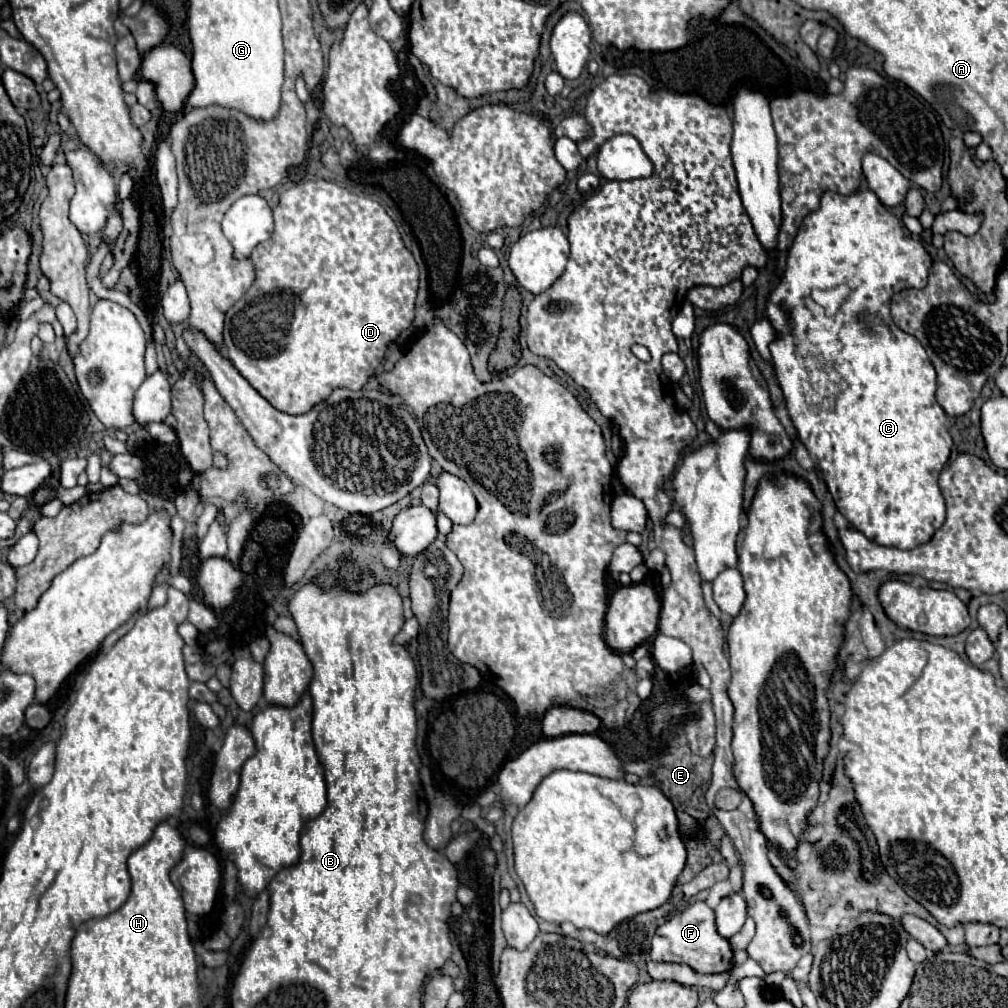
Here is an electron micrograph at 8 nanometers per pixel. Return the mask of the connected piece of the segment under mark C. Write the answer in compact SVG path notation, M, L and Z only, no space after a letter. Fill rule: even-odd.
M870 189L856 191L852 195L840 195L840 193L826 191L826 193L822 193L820 207L816 211L808 213L804 217L804 221L800 223L798 235L794 237L794 243L792 243L792 247L788 251L788 257L786 257L784 275L782 275L780 283L768 293L768 299L766 299L766 305L764 305L764 313L766 313L768 321L772 323L772 327L776 329L776 339L770 343L770 353L772 353L774 373L776 373L778 385L780 385L784 401L786 401L786 409L790 413L792 425L798 431L800 441L808 449L810 457L818 463L820 473L822 473L822 477L828 485L828 491L832 493L832 499L834 499L838 511L842 513L842 509L844 509L844 517L860 533L864 533L870 541L874 541L878 545L898 547L898 549L914 549L922 543L928 543L946 519L946 505L944 505L944 497L940 493L938 478L942 467L946 465L948 457L950 457L952 437L946 429L946 413L934 399L936 371L934 371L934 365L932 365L926 349L920 345L920 341L916 337L900 331L896 327L896 323L892 321L892 315L890 315L892 295L900 293L902 289L924 287L926 281L928 281L930 265L932 265L932 259L930 259L930 255L928 255L922 241L904 231L902 223L878 201L876 193L872 193ZM838 285L848 285L850 295L842 303L842 307L836 311L836 315L824 317L824 309L810 299L810 291L812 289L826 291L826 289L832 289L832 287L838 287Z

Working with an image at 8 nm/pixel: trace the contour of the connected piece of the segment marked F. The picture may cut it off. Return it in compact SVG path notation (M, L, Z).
M696 901L682 913L676 913L664 925L660 925L652 939L652 961L686 963L698 973L726 973L732 967L732 947L726 937L716 931L714 909L706 901Z

